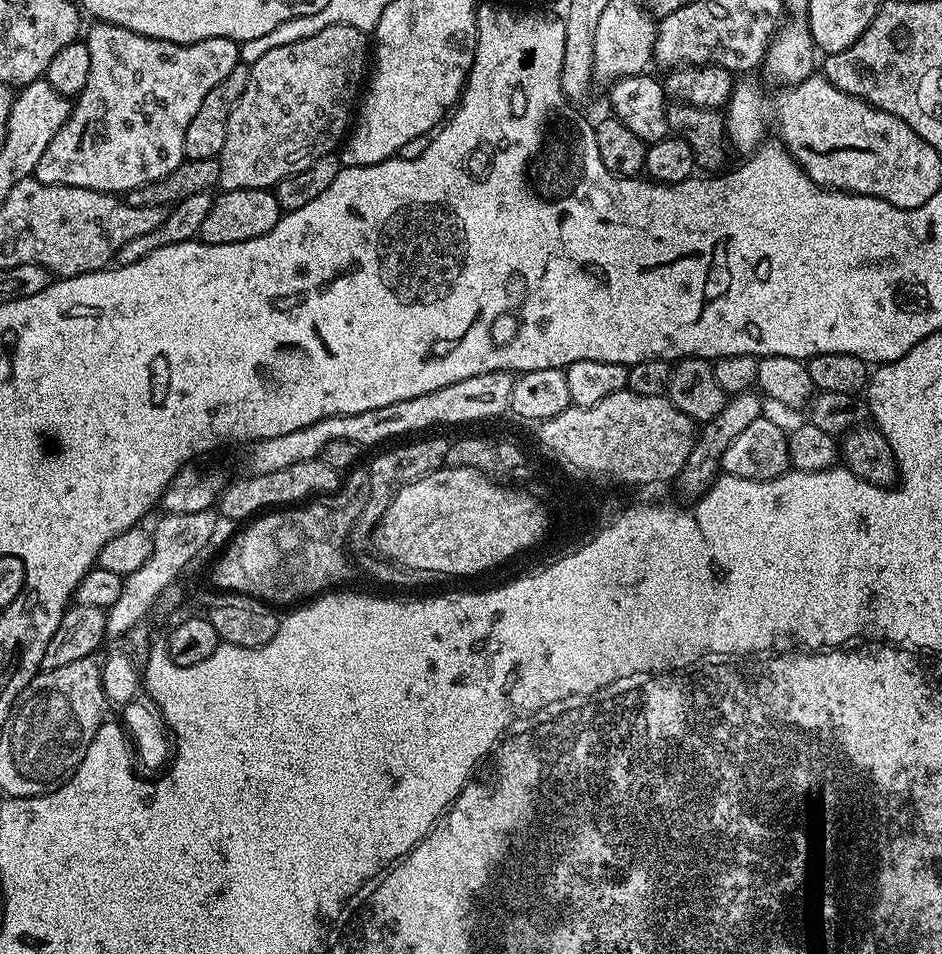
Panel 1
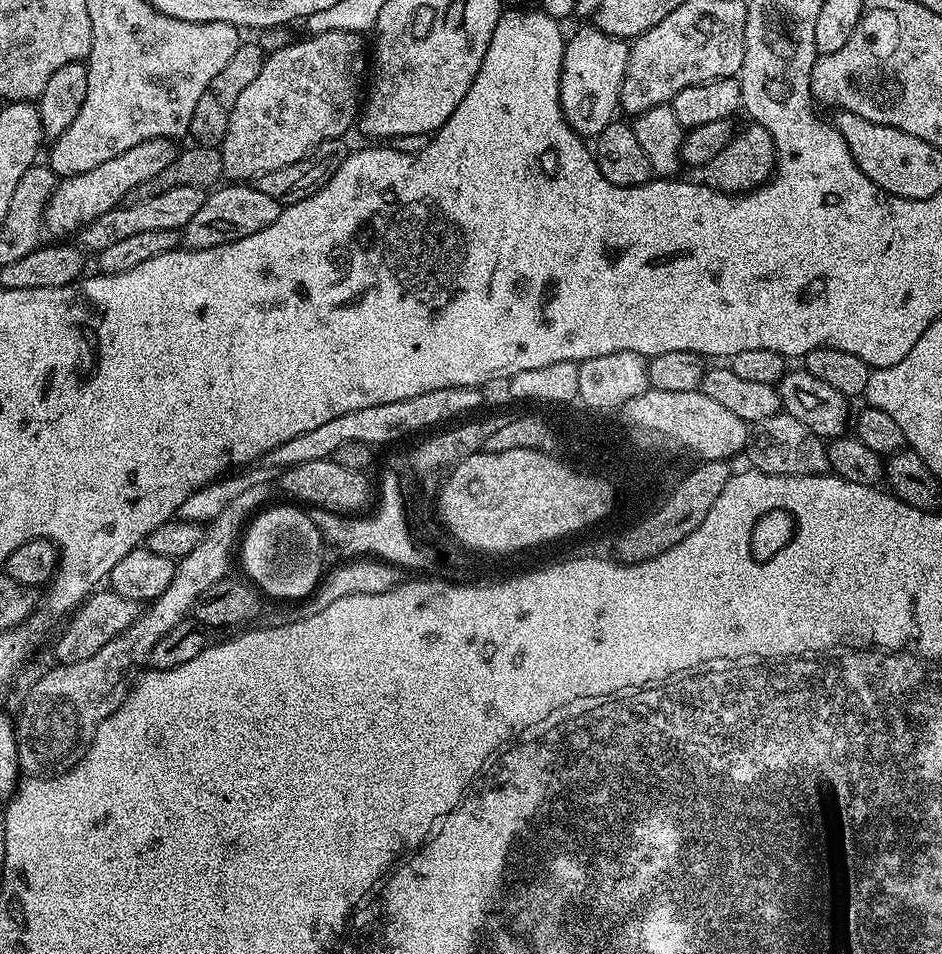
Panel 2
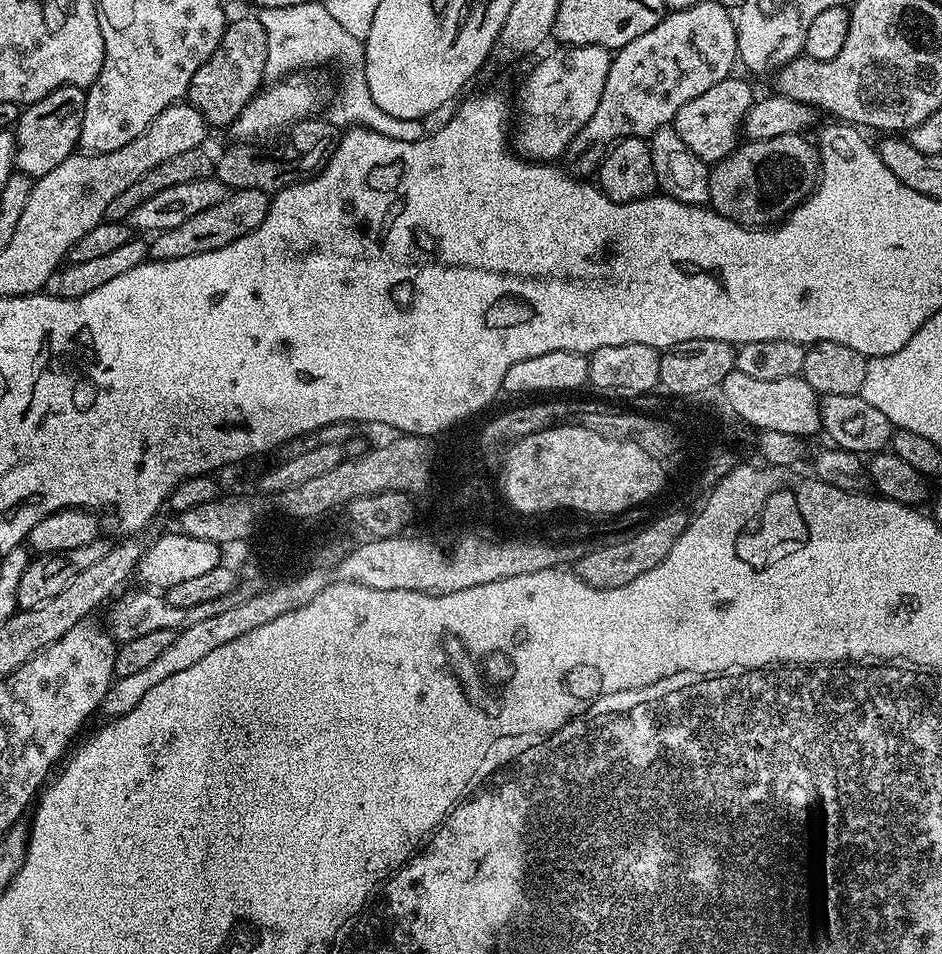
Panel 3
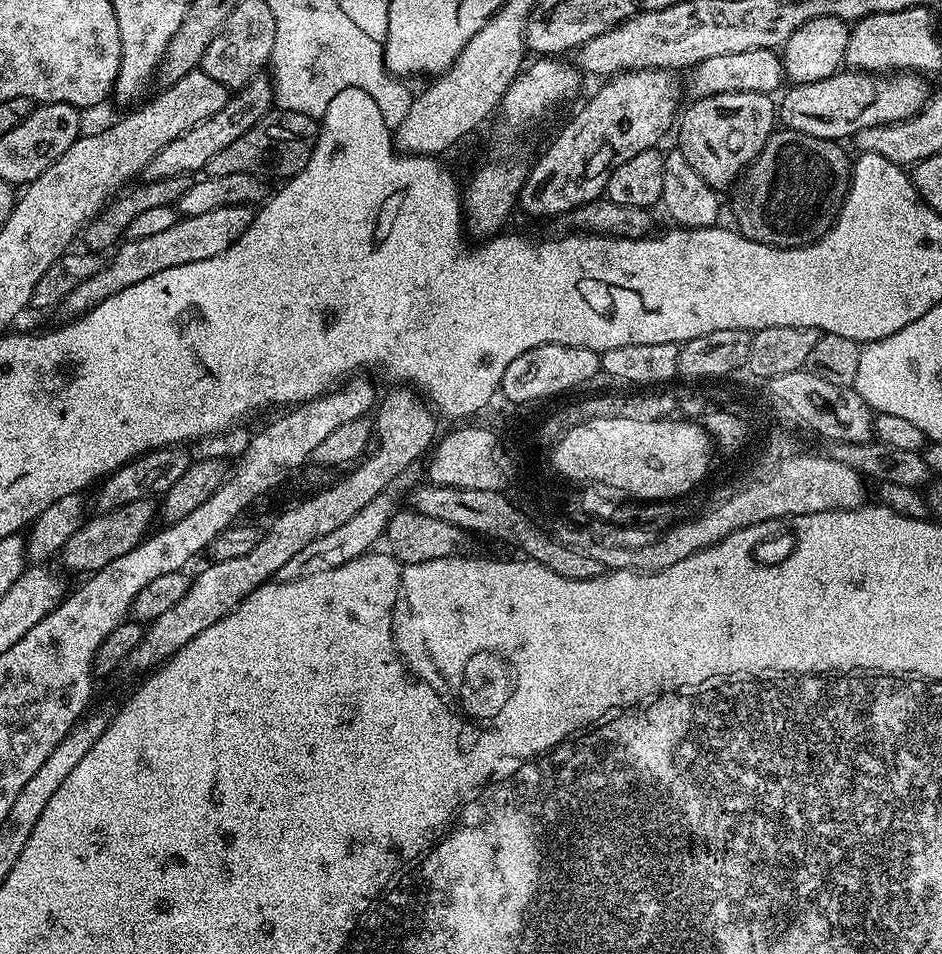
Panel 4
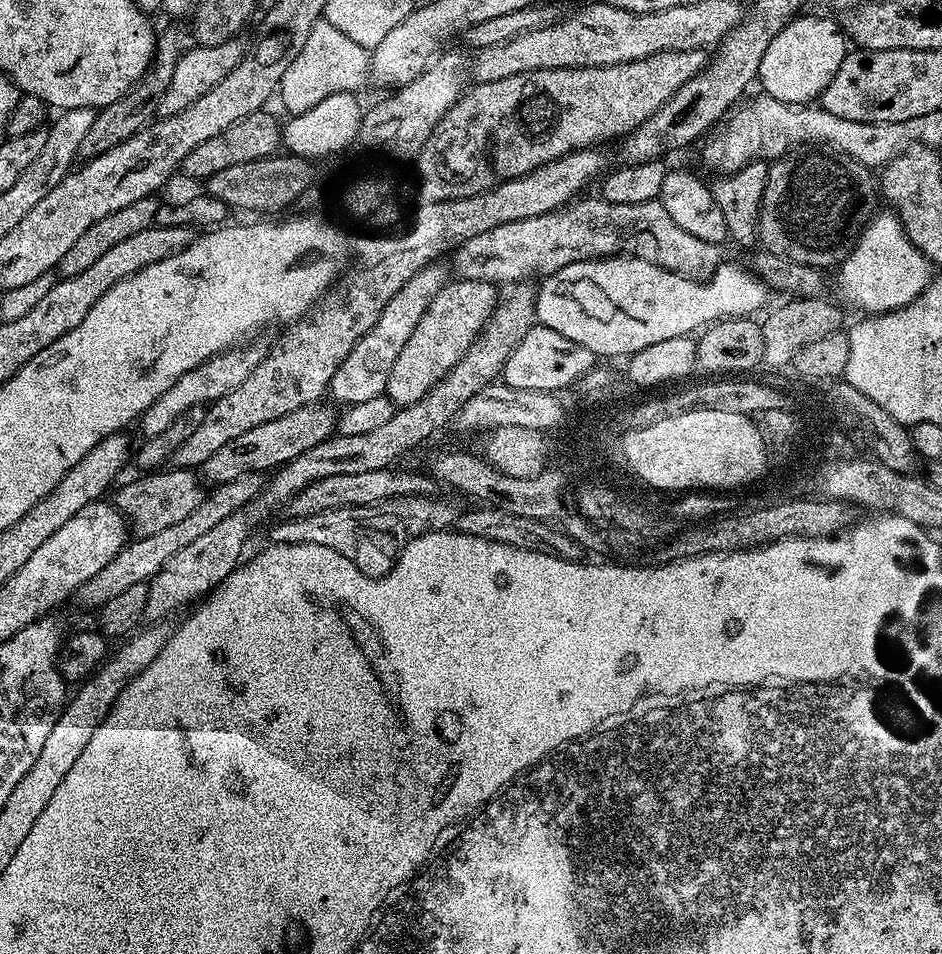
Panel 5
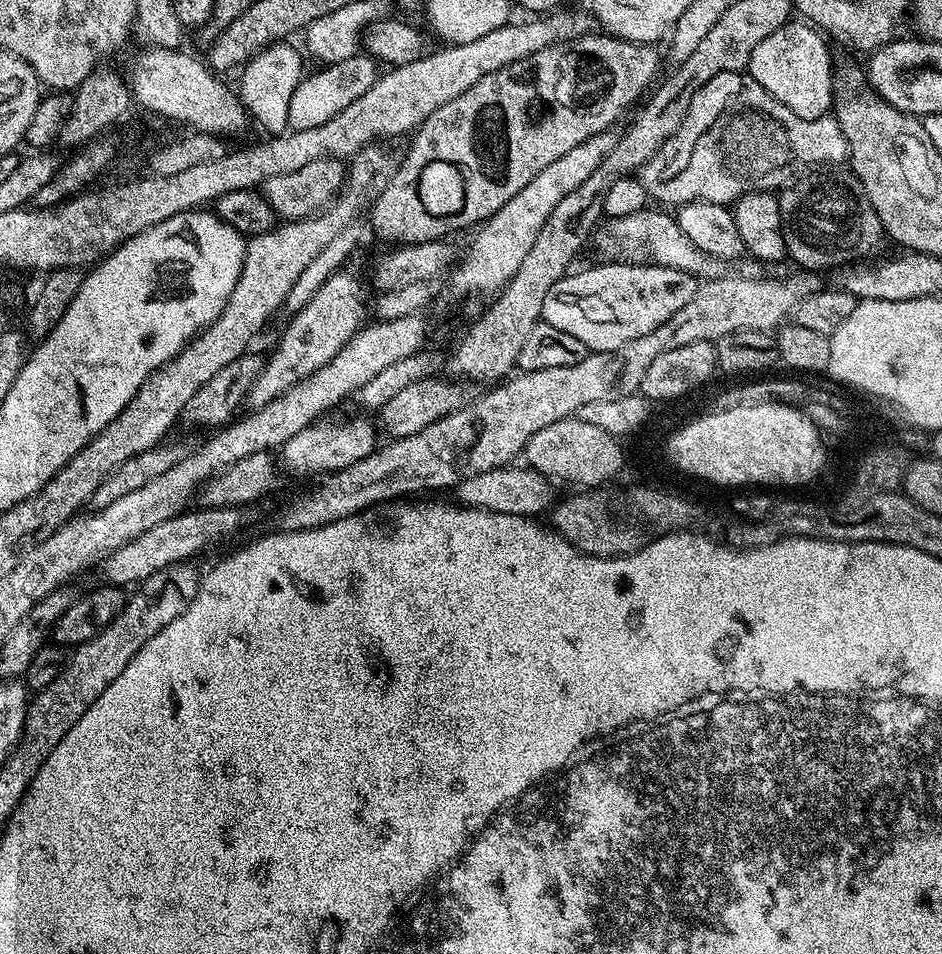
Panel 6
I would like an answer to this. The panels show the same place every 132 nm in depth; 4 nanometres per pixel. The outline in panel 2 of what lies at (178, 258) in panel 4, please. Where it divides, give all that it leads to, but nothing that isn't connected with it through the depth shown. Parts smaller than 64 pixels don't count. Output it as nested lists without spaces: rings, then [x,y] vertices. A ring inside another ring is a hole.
[[[225,183],[209,191],[205,195],[202,207],[198,209],[198,214],[194,214],[190,222],[186,222],[182,229],[183,247],[197,252],[233,244],[242,238],[250,238],[250,234],[258,234],[258,230],[266,230],[266,226],[275,222],[281,207],[281,201],[270,198],[270,194],[262,194],[262,190],[258,190],[251,183]]]

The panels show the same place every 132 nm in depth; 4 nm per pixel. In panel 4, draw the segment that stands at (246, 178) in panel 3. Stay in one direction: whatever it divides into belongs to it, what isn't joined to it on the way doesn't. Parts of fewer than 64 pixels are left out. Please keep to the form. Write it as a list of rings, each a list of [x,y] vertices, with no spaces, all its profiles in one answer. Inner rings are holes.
[[[281,110],[268,112],[242,134],[242,138],[230,142],[223,150],[218,150],[214,158],[210,158],[206,172],[209,176],[222,174],[250,174],[261,178],[280,176],[291,178],[299,174],[306,166],[312,147],[316,145],[318,124],[311,116]]]

